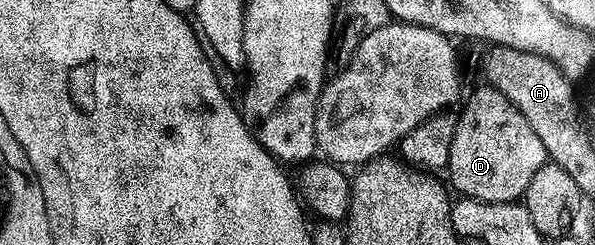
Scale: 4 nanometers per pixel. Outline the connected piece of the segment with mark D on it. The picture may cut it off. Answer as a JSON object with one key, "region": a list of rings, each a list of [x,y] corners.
{"region":[[[488,83],[482,84],[482,89],[477,89],[464,102],[465,110],[461,117],[456,118],[455,139],[451,139],[451,155],[447,166],[449,173],[448,184],[458,189],[461,197],[474,197],[476,201],[511,201],[516,202],[524,198],[528,184],[535,173],[547,162],[547,154],[539,135],[531,128],[531,123],[523,119],[523,111],[507,99],[497,89],[492,89]]]}

